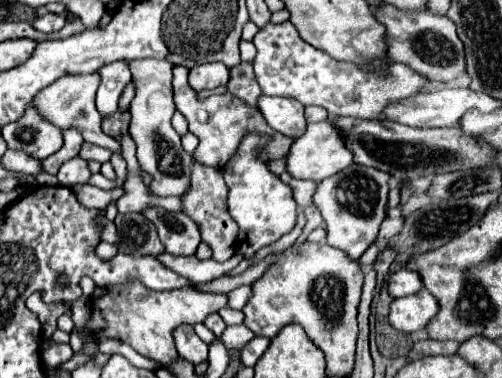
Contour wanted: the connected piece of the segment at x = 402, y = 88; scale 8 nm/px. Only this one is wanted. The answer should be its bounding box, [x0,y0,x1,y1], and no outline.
[252,22,430,120]

